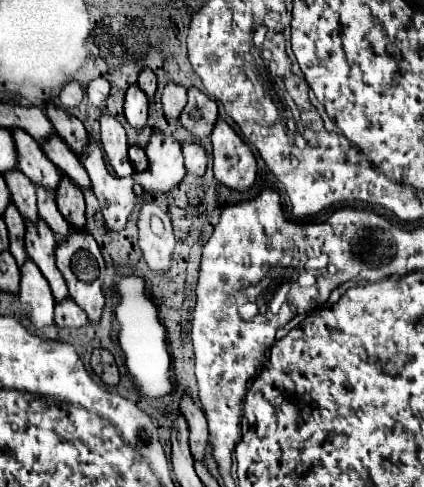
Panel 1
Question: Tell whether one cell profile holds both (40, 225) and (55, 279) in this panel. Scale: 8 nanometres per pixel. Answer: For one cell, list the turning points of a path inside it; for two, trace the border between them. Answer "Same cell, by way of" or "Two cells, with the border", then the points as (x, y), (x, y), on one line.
Same cell, by way of (43, 242), (46, 263)

